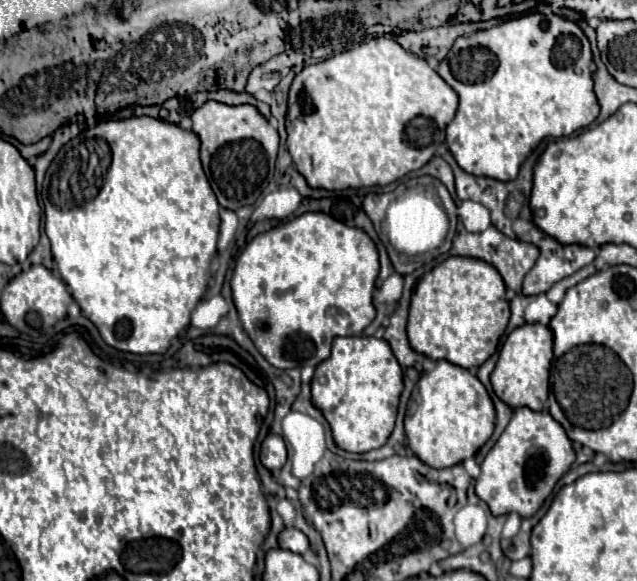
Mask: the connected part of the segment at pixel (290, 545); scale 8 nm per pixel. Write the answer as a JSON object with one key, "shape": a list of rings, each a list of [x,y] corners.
{"shape":[[[285,527],[279,533],[279,547],[285,547],[289,551],[297,551],[299,555],[303,555],[309,549],[309,541],[307,535],[295,527]]]}

